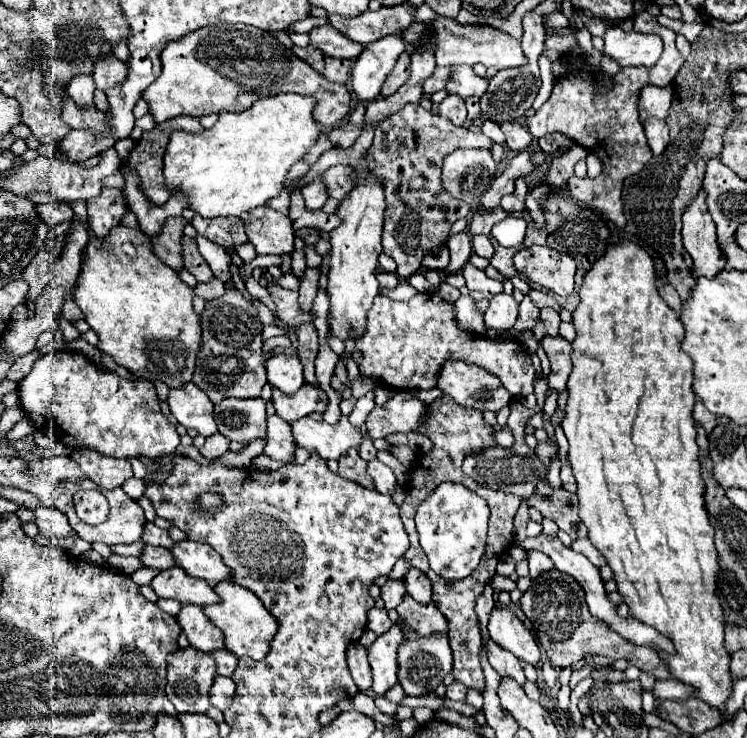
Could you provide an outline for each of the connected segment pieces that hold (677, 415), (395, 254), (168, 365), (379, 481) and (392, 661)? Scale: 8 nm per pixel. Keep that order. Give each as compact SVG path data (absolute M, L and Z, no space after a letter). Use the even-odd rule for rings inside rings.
M621 240L615 244L609 244L603 258L599 258L591 270L585 274L581 290L579 290L579 304L573 312L573 326L577 330L577 338L573 340L573 372L567 382L569 390L569 400L565 408L565 418L563 418L563 430L569 440L569 462L577 480L577 496L579 496L579 518L589 530L589 540L593 546L607 558L615 580L619 584L619 592L623 594L625 602L631 608L631 616L641 620L643 624L653 626L659 630L663 636L667 636L673 644L677 654L667 656L661 654L661 658L669 664L673 678L691 684L697 688L695 698L705 700L707 704L723 710L725 700L731 696L731 676L729 676L729 654L723 648L723 608L717 596L717 572L719 572L719 556L713 546L713 528L709 524L709 516L705 512L705 502L703 502L703 492L705 484L699 474L699 454L697 454L697 430L695 430L695 420L693 420L693 404L695 404L695 392L691 390L693 386L693 366L691 358L681 350L683 342L683 324L679 322L679 316L675 310L667 306L667 302L659 296L657 290L657 274L655 274L655 264L653 258L635 242Z
M407 104L399 112L385 118L375 128L375 140L371 144L371 154L375 164L375 174L385 182L385 224L383 224L383 252L391 256L397 264L397 276L409 278L419 272L421 258L429 250L439 250L449 240L449 228L455 220L467 218L469 204L451 198L439 182L439 170L443 158L457 148L487 148L491 150L491 140L483 134L475 134L463 126L451 124L447 118L425 110L421 104ZM391 132L399 132L405 148L401 152L391 152Z
M115 226L107 238L95 236L89 240L87 258L81 266L75 290L75 302L85 314L85 322L99 334L97 348L113 356L113 360L127 368L133 378L149 382L161 380L169 388L183 386L183 382L193 380L195 358L203 342L199 314L193 310L193 296L195 290L181 282L179 274L159 262L159 258L151 252L151 240L147 234L127 226Z
M371 460L371 462L367 464L367 472L369 472L369 476L375 480L375 486L377 486L377 490L379 490L381 494L391 496L391 494L395 492L395 488L397 488L397 478L395 478L395 474L393 474L393 470L391 470L389 466L381 464L379 460Z
M393 624L387 634L381 634L369 648L369 664L373 668L373 686L371 690L377 696L383 696L389 688L393 688L399 678L399 666L397 666L397 648L405 642L403 628L399 624Z

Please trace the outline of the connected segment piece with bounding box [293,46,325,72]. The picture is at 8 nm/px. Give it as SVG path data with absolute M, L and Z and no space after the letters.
M293 46L293 52L295 52L299 58L303 58L309 66L313 66L317 72L321 72L321 70L325 68L325 60L323 60L323 54L321 54L319 50L315 50L315 48L311 48L311 46L307 46L307 48Z

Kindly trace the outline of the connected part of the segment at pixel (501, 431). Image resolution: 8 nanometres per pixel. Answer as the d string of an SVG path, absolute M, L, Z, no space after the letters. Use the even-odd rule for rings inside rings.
M503 426L503 428L493 428L493 438L495 438L495 442L497 442L497 446L503 446L503 448L511 448L513 446L513 442L515 442L515 438L513 438L513 434L511 434L511 428L509 426Z

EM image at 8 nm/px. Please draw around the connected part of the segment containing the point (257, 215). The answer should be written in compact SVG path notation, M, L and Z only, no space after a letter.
M257 206L245 218L245 232L257 254L293 254L295 234L289 216L269 206Z

